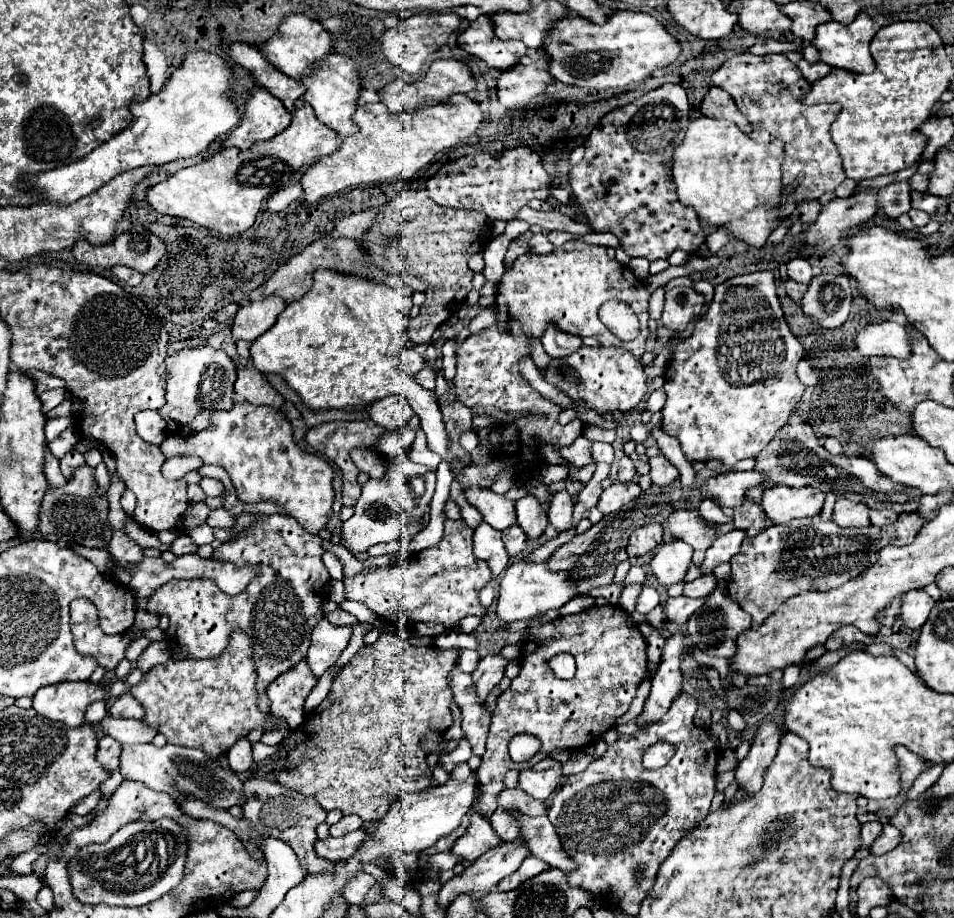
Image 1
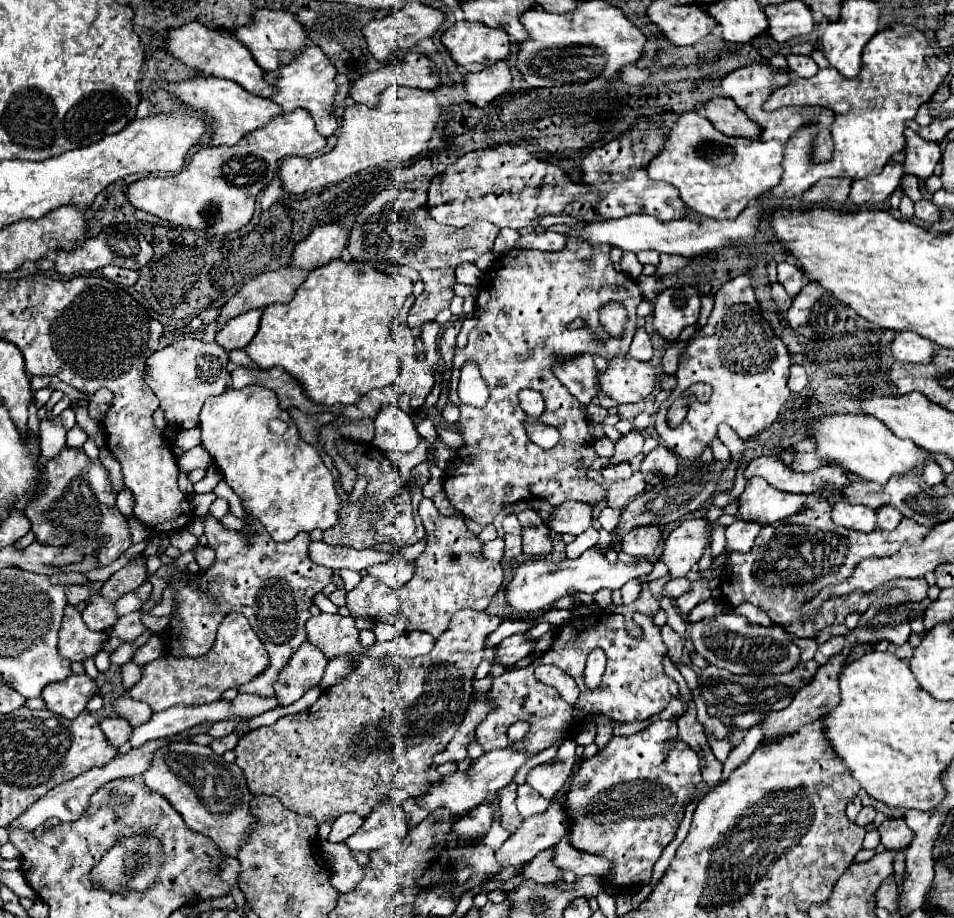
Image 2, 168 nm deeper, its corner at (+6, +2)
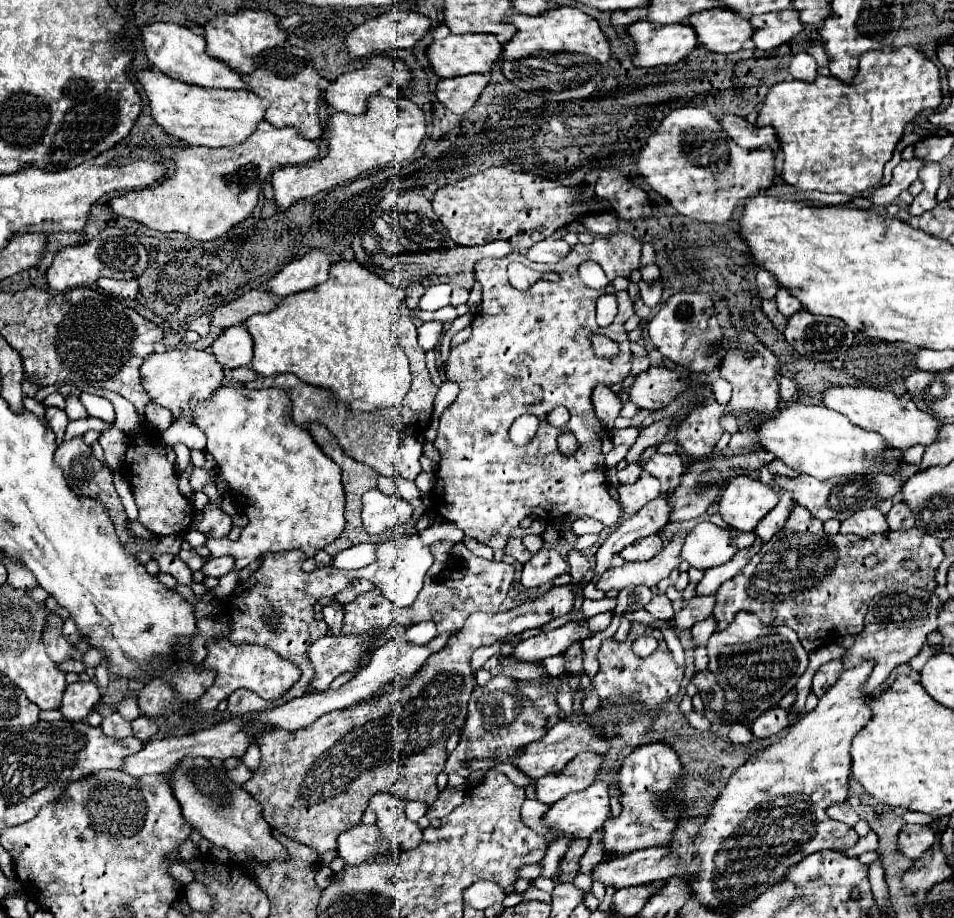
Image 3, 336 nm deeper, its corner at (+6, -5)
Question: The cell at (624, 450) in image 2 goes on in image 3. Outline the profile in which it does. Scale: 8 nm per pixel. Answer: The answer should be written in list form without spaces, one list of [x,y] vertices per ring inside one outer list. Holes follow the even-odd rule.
[[[663,418],[663,420],[659,420],[659,422],[653,422],[653,424],[647,426],[647,428],[641,428],[635,444],[633,444],[633,446],[629,448],[629,452],[627,452],[625,462],[627,462],[627,464],[633,464],[633,462],[639,460],[639,456],[641,456],[641,452],[643,452],[645,448],[655,446],[655,444],[661,444],[663,438],[665,438],[665,434],[667,434],[667,428],[669,428],[671,424],[673,424],[673,418]]]

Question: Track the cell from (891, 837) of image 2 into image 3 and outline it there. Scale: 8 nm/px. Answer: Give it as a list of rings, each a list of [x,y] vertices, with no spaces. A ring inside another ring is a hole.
[[[907,824],[897,836],[897,850],[903,856],[915,860],[915,858],[921,858],[923,852],[935,844],[935,840],[937,836],[933,834],[931,826]]]

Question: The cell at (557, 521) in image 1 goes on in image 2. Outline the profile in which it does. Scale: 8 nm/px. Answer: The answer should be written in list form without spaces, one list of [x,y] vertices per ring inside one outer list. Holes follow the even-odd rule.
[[[569,501],[559,505],[549,521],[549,529],[555,533],[571,533],[581,535],[591,527],[593,519],[593,507],[577,501]]]

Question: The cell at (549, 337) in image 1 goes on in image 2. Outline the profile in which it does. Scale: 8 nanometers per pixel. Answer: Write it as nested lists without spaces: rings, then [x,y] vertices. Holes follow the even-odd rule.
[[[581,355],[581,359],[573,359],[573,363],[557,363],[553,373],[583,405],[591,405],[591,401],[599,395],[599,371],[591,355]]]

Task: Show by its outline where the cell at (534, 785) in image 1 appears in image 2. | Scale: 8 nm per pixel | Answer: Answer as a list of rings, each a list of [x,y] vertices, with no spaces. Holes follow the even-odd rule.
[[[567,739],[561,747],[555,759],[549,763],[537,765],[535,769],[529,771],[527,783],[539,791],[545,799],[553,799],[567,783],[567,779],[575,773],[577,765],[577,755],[575,755],[577,743],[573,739]]]

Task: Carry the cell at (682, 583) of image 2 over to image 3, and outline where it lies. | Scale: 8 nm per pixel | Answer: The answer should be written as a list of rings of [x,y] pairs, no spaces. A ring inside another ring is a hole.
[[[653,596],[653,600],[645,606],[645,610],[649,610],[655,618],[671,620],[671,616],[673,616],[673,602],[667,596]]]

